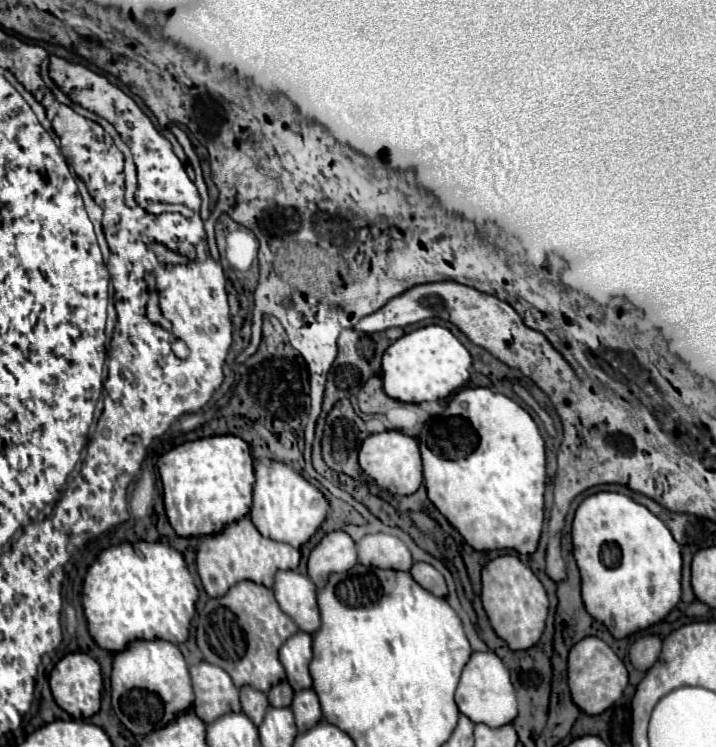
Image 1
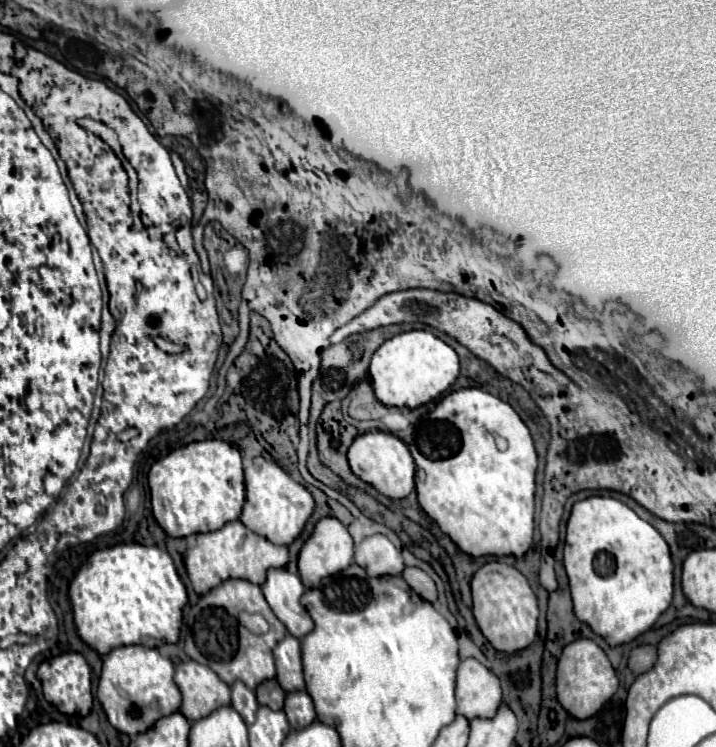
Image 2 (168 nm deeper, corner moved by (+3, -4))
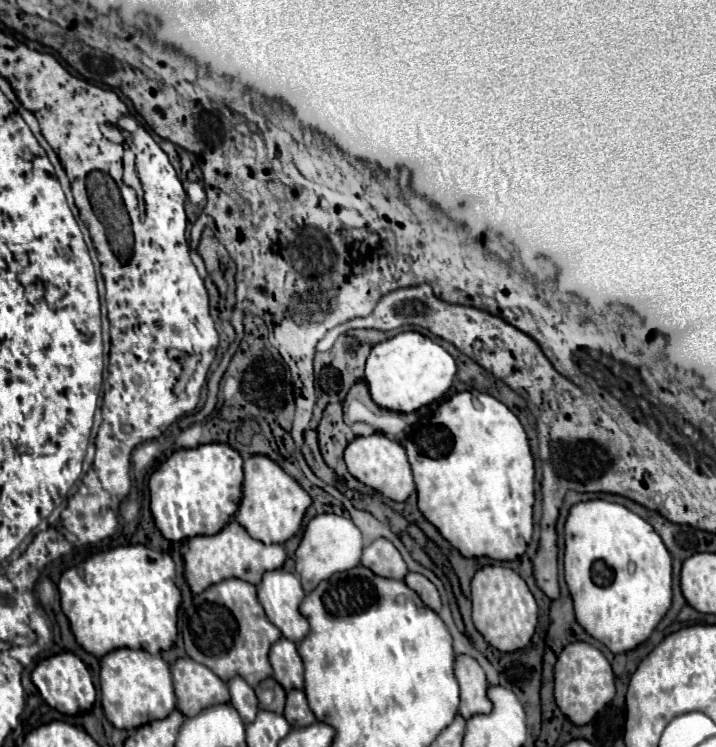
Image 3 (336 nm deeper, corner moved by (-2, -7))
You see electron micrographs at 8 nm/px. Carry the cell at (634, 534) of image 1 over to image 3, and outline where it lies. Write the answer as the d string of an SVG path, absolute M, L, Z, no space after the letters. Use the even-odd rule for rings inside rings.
M606 500L578 502L570 508L566 518L566 552L564 552L564 574L572 594L578 624L596 640L600 640L612 654L634 650L638 644L648 640L652 630L664 618L672 602L672 558L656 534L656 530L630 512L622 504Z

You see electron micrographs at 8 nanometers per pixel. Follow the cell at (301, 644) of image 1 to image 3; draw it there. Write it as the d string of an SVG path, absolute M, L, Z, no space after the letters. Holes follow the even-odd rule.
M280 638L268 654L268 660L272 664L274 670L274 678L278 684L282 684L282 688L288 690L302 690L304 688L304 668L302 668L302 660L298 656L296 644Z

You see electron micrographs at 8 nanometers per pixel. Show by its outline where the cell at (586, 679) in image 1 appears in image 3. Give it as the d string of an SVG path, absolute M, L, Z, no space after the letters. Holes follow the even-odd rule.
M572 642L560 652L554 666L554 696L558 708L570 718L570 722L576 726L588 724L614 698L614 694L616 690L610 662L598 648L586 642Z

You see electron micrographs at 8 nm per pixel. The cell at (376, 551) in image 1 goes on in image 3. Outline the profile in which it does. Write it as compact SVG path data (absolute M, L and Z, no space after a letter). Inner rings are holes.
M378 538L362 552L362 566L370 568L378 576L384 578L396 578L402 580L408 574L406 562L402 560L400 552L394 548L392 542Z

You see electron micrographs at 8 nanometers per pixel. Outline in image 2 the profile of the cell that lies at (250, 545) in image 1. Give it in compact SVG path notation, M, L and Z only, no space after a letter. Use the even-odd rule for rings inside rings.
M231 521L217 531L199 533L189 539L195 539L185 553L187 575L193 583L197 595L211 591L215 585L227 579L245 579L255 585L263 585L267 569L285 567L289 563L289 549L283 545L273 545L265 537L249 531L241 521Z

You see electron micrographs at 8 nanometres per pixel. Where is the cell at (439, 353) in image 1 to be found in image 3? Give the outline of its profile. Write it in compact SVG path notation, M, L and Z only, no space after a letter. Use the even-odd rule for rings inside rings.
M400 332L390 340L372 346L366 360L366 384L372 400L386 410L414 412L434 400L440 400L456 376L454 358L430 338L418 332Z

